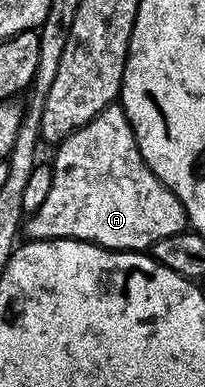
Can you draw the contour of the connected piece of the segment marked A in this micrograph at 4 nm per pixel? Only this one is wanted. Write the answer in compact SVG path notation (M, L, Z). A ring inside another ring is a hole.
M111 105L105 108L84 127L70 132L61 140L54 152L56 156L51 156L50 159L50 194L22 223L23 234L29 240L77 239L97 243L110 251L144 253L154 245L154 241L162 241L162 237L174 237L174 233L182 233L189 226L182 201L178 201L175 193L166 185L162 185L162 181L158 181L156 174L144 164L144 158L138 149L138 141L134 137L123 107Z

